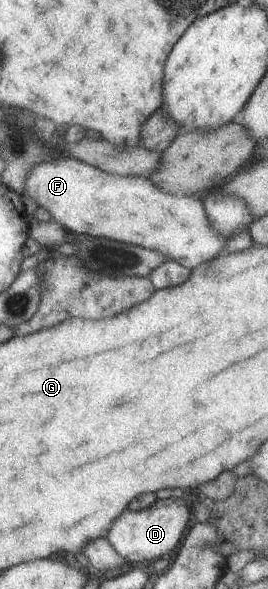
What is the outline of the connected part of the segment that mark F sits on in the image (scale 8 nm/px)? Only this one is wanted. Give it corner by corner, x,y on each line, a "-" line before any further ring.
68,155
34,166
23,191
75,236
100,237
162,252
170,261
194,268
221,254
227,238
214,232
202,201
168,194
142,176
112,175

